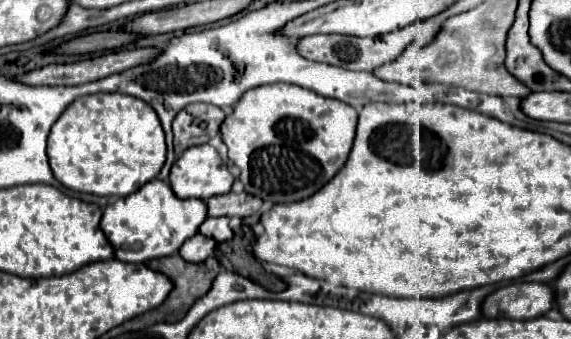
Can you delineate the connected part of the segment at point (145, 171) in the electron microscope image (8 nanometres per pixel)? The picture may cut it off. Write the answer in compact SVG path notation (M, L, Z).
M91 94L71 102L53 124L47 156L53 176L71 190L129 196L159 174L165 162L165 134L147 102L127 94Z

